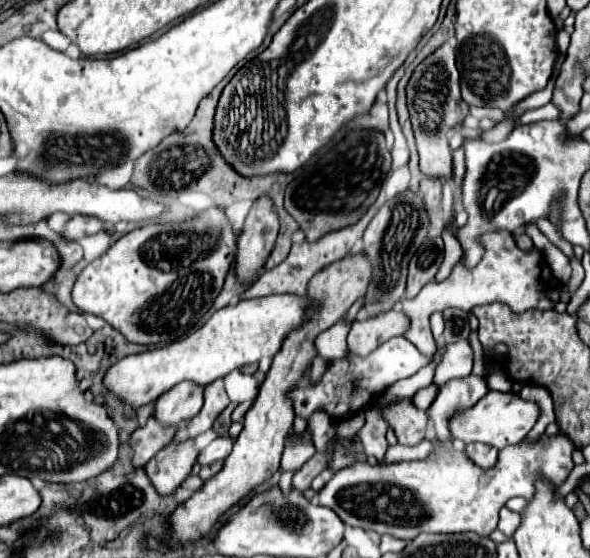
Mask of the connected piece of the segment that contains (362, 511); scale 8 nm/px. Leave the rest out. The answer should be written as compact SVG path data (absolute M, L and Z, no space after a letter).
M546 435L540 437L540 441L528 445L518 443L516 447L506 447L500 451L498 463L492 469L480 469L470 463L470 459L464 455L464 451L456 451L452 443L436 441L436 451L424 459L424 461L402 461L392 465L368 465L368 463L356 463L356 467L346 467L344 471L338 471L318 493L318 505L330 507L346 525L362 527L376 533L390 533L398 539L414 539L420 533L460 533L460 531L474 531L478 535L490 535L496 529L498 523L498 511L504 507L504 503L510 497L522 495L526 501L534 495L534 481L536 481L536 469L544 471L546 479L552 483L562 485L572 471L572 451L574 445L562 435L556 435L548 439Z

